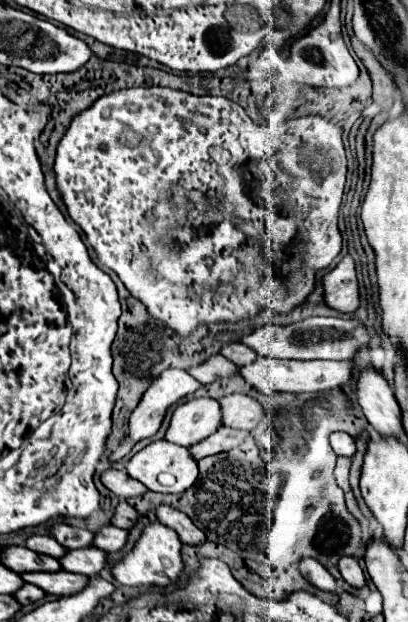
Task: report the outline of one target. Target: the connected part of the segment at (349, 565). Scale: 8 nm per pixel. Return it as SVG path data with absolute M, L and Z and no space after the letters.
M342 556L342 558L338 560L338 570L340 570L342 578L344 578L348 584L352 584L352 586L356 586L356 588L362 588L362 586L366 584L364 572L362 572L362 568L360 568L360 564L358 564L356 558L352 558L352 556Z

